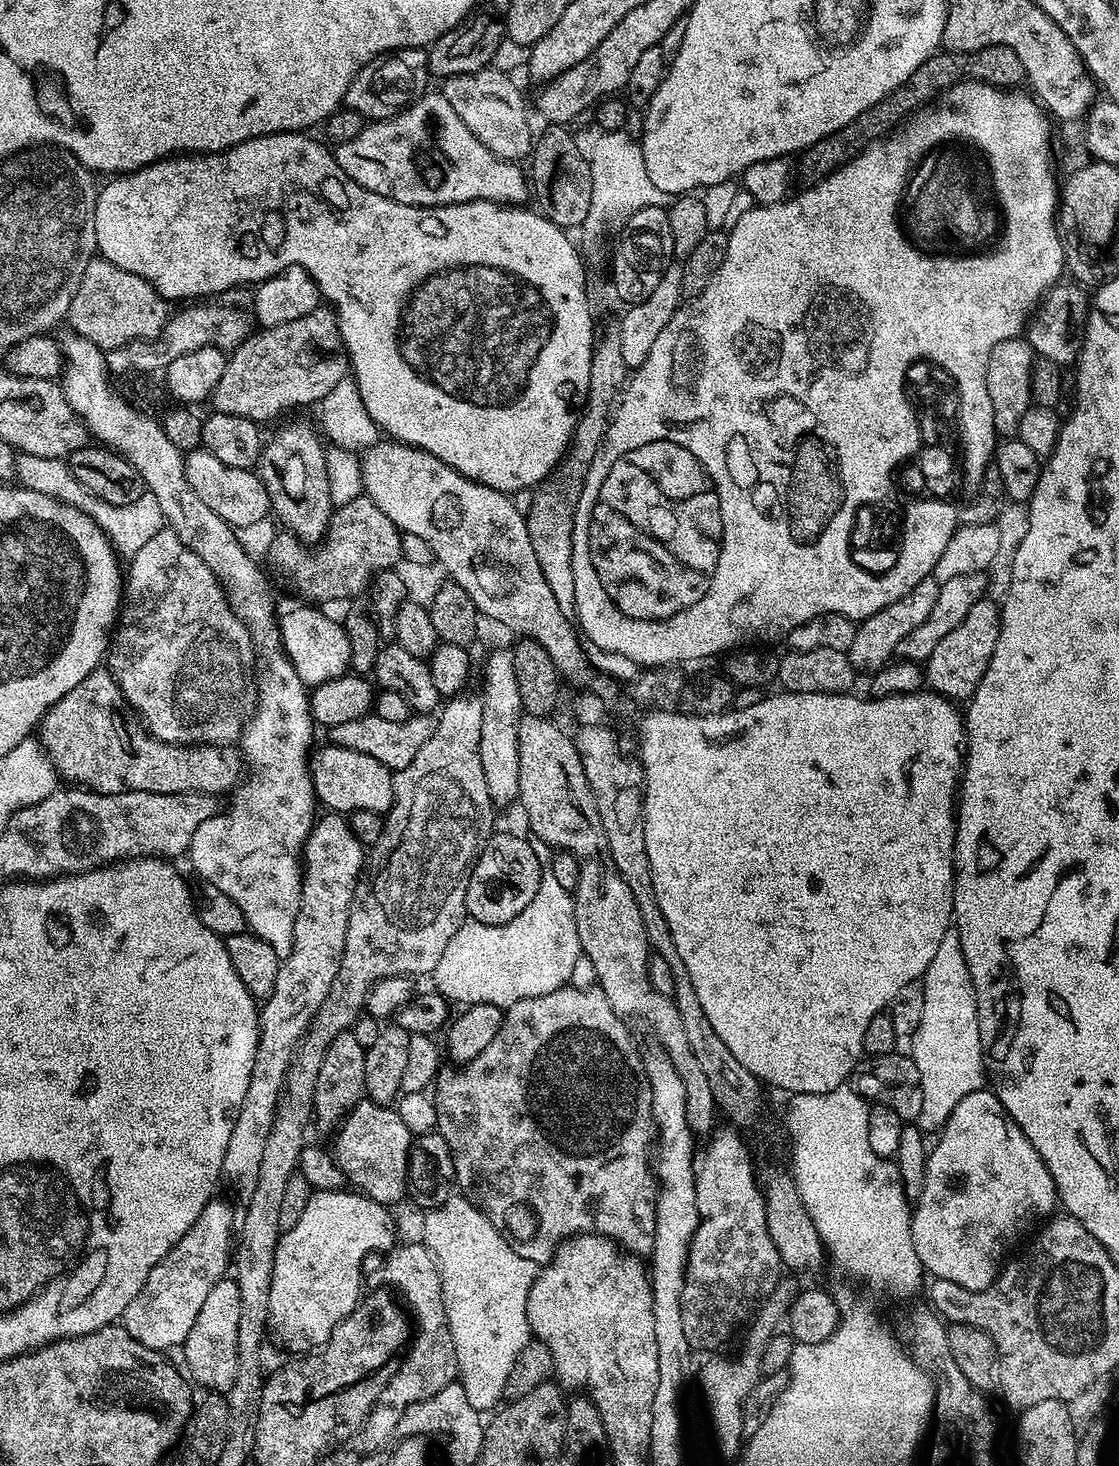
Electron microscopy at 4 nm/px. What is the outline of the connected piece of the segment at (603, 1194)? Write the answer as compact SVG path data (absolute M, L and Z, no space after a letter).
M565 986L550 994L542 994L538 998L526 998L522 1002L514 1002L505 1011L504 1025L498 1030L494 1042L490 1042L490 1046L486 1046L486 1050L482 1050L478 1058L457 1068L445 1067L434 1081L436 1128L442 1134L442 1138L446 1138L446 1146L450 1146L454 1184L459 1195L483 1211L488 1221L504 1235L504 1239L515 1248L519 1256L537 1266L547 1264L561 1240L569 1236L581 1234L607 1236L625 1253L635 1254L640 1258L647 1257L651 1253L654 1238L658 1181L650 1167L650 1145L654 1140L652 1088L648 1084L648 1075L644 1073L642 1056L632 1049L627 1030L620 1028L621 1017L614 1014L610 1002L606 1002L599 987L592 986L588 989L572 987Z

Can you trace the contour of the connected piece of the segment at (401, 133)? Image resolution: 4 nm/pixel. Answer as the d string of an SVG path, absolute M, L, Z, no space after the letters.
M435 90L409 104L396 116L365 123L358 138L335 145L334 155L340 169L354 182L358 182L358 186L419 208L441 208L447 204L465 204L475 200L520 206L530 196L530 180L525 169L523 172L519 163L499 160L490 150L486 150L486 146L474 138L466 122L454 114L454 106L450 106L448 99Z

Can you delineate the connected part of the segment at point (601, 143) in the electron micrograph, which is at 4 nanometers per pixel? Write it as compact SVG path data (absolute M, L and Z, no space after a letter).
M620 129L607 132L588 153L591 180L591 202L589 212L581 226L581 233L588 242L596 242L602 237L612 220L625 220L645 209L646 206L669 208L675 197L668 191L659 190L650 182L646 171L643 147L632 140L628 131Z

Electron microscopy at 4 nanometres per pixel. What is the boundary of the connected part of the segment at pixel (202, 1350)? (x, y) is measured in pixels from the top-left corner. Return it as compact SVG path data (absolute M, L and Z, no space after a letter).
M235 1279L219 1280L206 1294L206 1302L202 1302L202 1310L194 1318L194 1326L182 1345L184 1360L188 1363L187 1371L192 1371L191 1379L197 1385L213 1388L215 1392L227 1393L235 1382L238 1371L238 1318L239 1292Z

